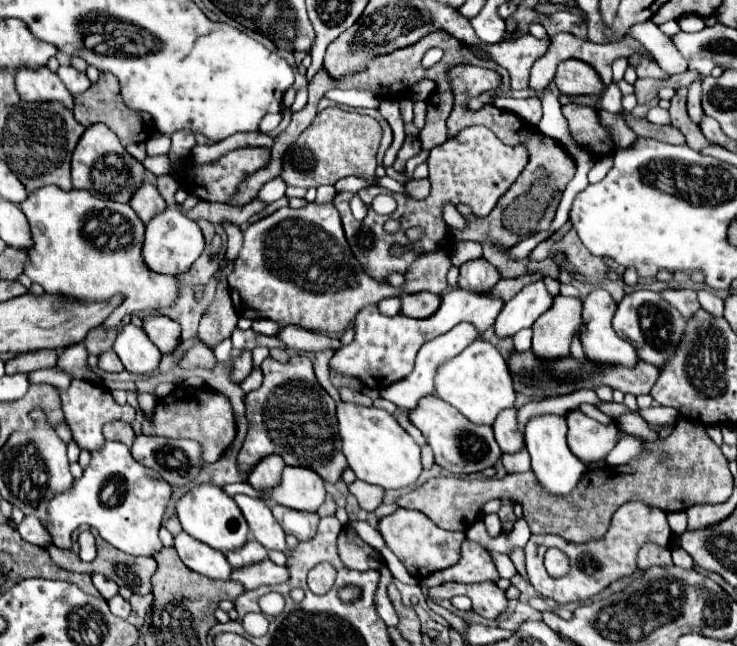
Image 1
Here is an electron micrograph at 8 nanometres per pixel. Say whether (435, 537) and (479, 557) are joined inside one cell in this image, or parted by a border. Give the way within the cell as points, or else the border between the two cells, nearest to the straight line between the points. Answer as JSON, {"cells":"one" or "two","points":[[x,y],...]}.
{"cells":"two","points":[[418,581],[430,576],[433,572],[453,567],[460,560],[461,546],[467,539]]}

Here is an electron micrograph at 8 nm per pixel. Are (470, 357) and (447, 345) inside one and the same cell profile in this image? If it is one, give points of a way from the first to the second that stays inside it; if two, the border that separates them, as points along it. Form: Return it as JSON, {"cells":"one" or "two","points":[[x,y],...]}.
{"cells":"two","points":[[434,395],[435,376],[439,371],[440,365],[443,365],[444,361],[452,360],[455,356],[461,354],[465,348],[468,348],[479,338]]}

